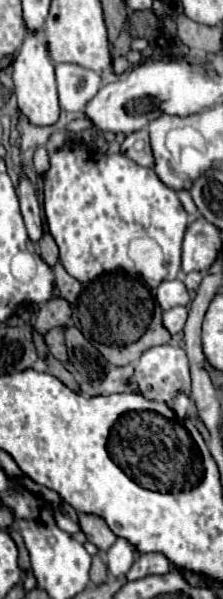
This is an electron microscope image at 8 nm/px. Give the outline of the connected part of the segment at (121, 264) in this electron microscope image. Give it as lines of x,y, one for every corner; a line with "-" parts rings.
72,144
70,148
58,148
50,154
50,168
44,172
44,212
50,234
60,248
60,262
70,276
82,284
100,276
102,272
126,270
132,272
128,256
128,242
134,238
152,238
164,252
164,264
168,270
166,280
176,280
180,274
180,250
182,238
188,226
188,214
180,204
176,192
160,182
152,168
144,168
124,154
106,154
88,144

